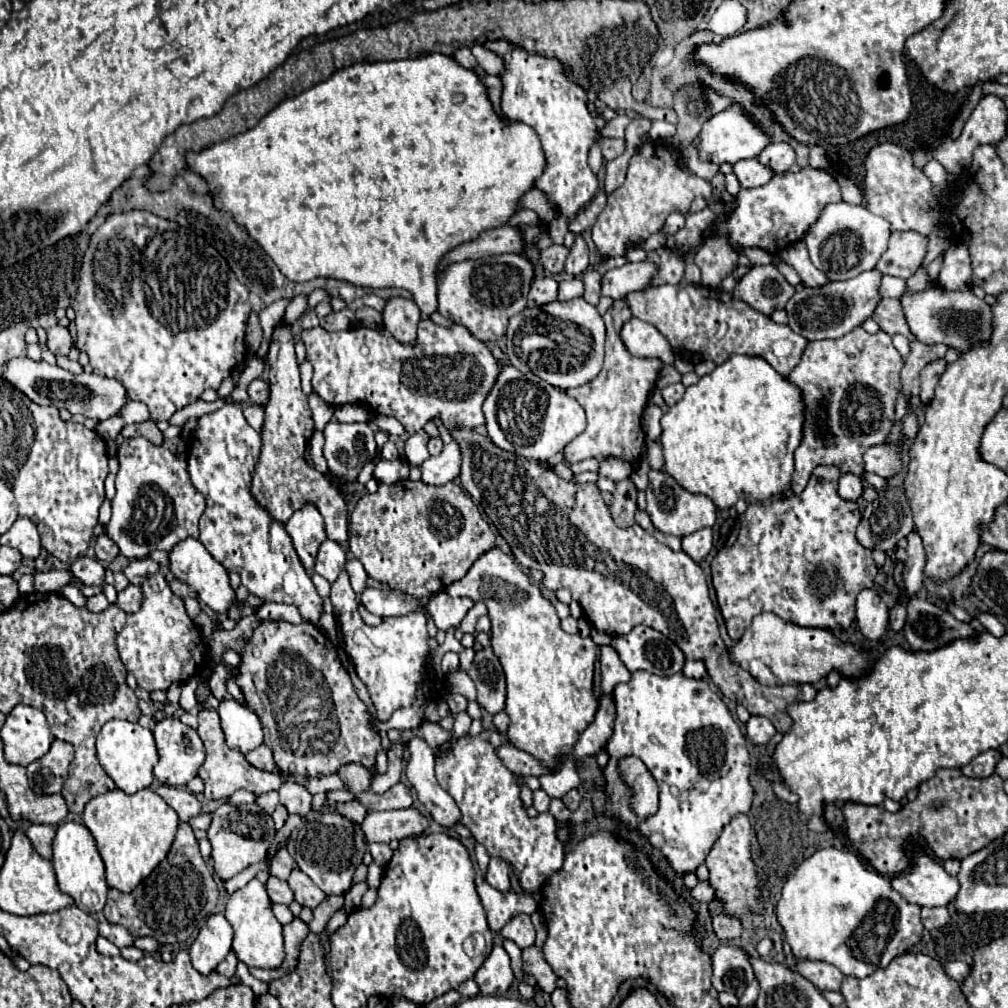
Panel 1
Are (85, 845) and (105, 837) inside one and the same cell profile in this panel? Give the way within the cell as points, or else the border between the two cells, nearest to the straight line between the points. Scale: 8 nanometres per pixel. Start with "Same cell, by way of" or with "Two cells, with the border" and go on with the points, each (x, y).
Two cells, with the border (82, 821), (91, 831), (91, 834), (93, 834), (97, 850), (105, 865), (106, 883), (110, 889)

